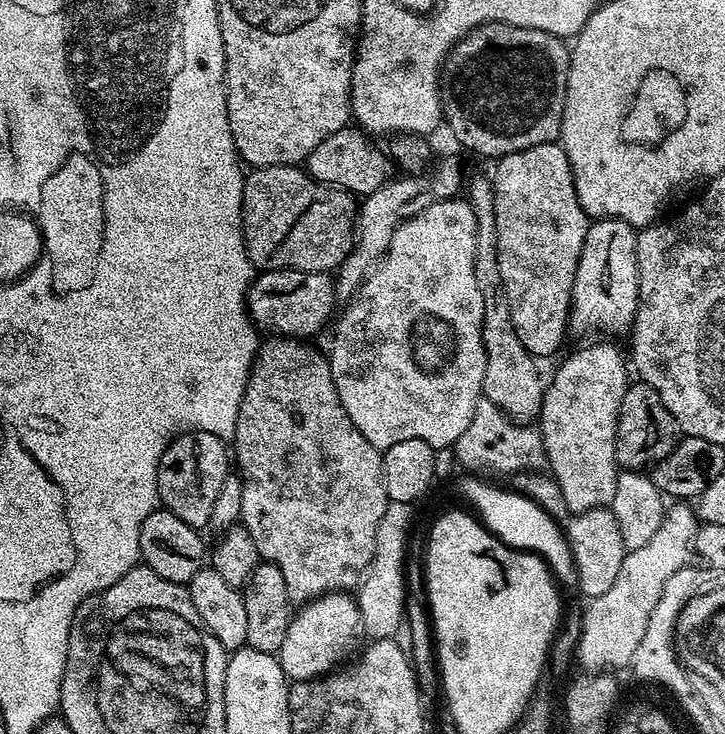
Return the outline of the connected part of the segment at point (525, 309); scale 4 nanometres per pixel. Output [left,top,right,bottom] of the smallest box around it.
[491,143,590,358]

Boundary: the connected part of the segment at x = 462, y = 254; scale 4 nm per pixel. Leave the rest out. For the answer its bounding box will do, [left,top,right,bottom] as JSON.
[330,198,486,449]

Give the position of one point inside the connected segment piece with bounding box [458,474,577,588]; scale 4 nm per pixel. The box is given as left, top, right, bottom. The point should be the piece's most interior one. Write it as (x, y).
(519, 522)

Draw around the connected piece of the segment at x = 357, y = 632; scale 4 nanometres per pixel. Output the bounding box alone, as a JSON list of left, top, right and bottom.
[278,593,363,681]

